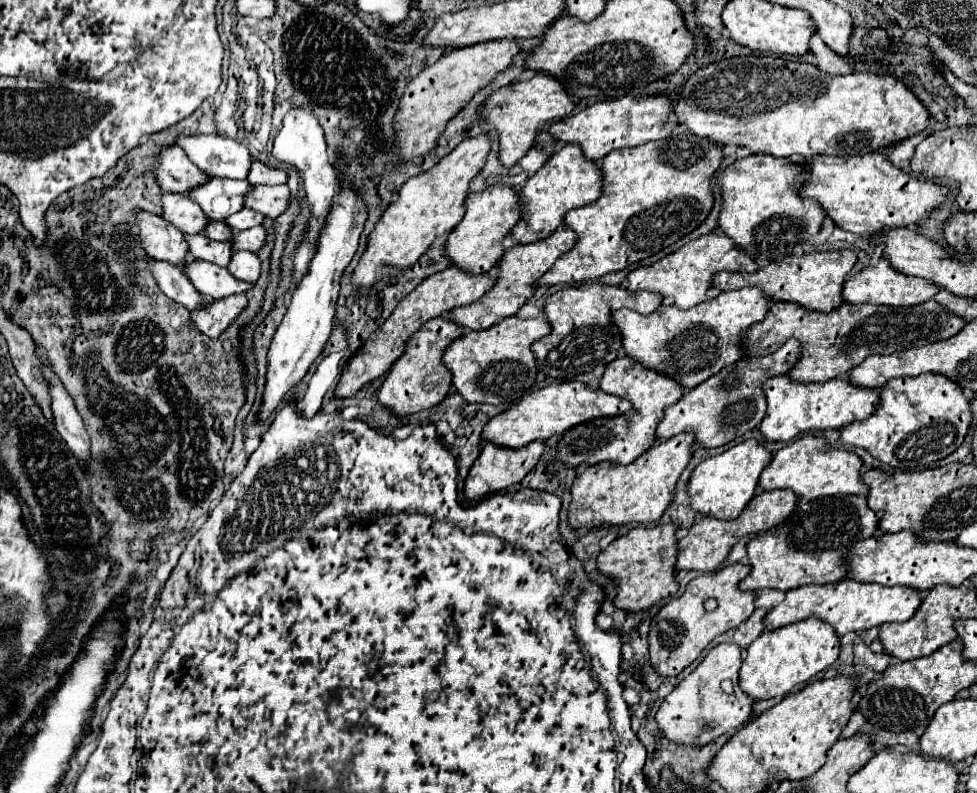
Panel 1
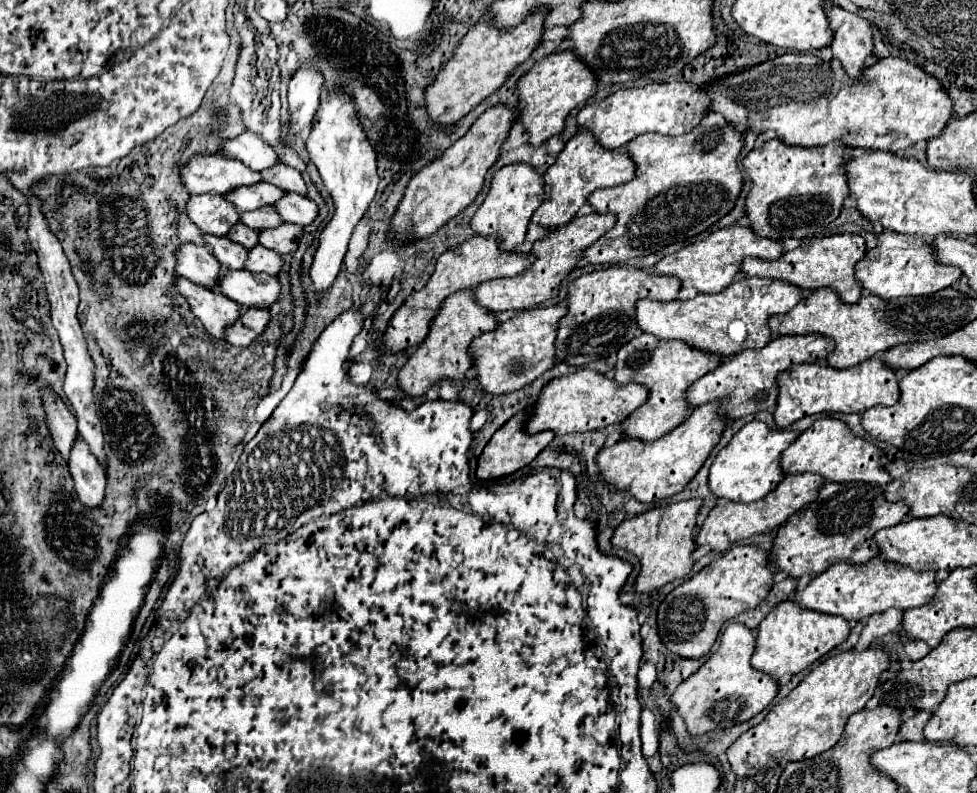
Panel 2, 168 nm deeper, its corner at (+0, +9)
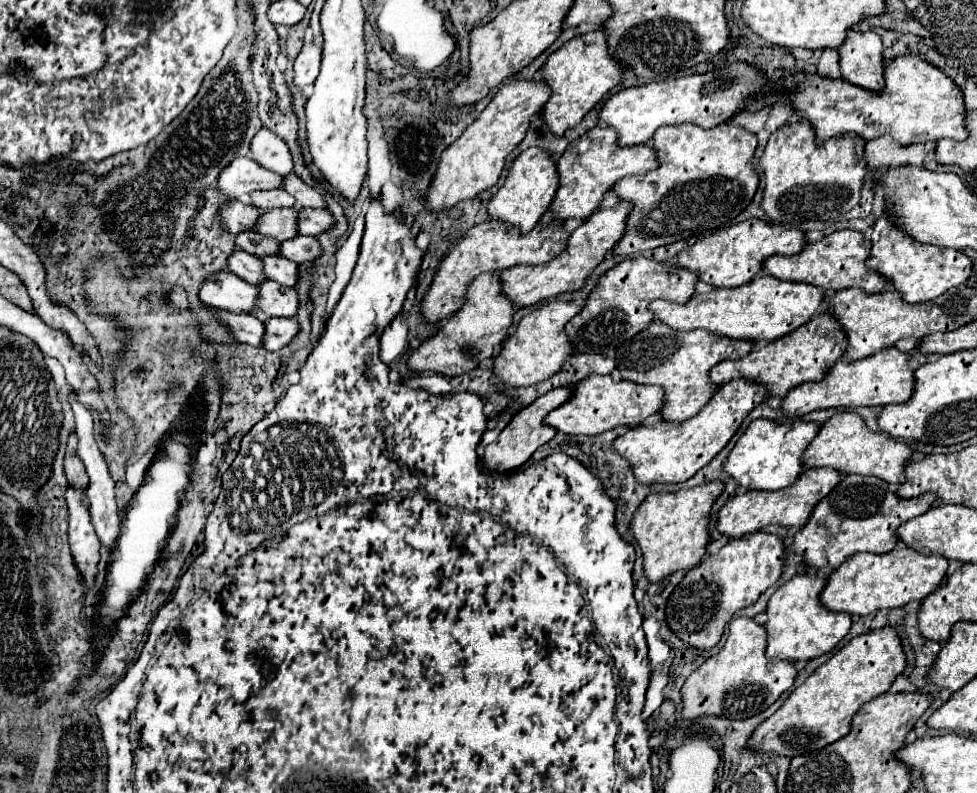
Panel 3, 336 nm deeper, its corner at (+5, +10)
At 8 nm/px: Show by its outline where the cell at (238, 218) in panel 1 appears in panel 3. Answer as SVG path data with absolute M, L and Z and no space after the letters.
M270 209L264 211L254 223L254 231L274 237L278 241L294 237L296 231L296 209Z

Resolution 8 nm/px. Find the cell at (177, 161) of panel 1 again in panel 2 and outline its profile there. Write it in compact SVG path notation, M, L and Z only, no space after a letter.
M195 156L183 170L181 170L181 178L185 188L191 194L227 194L235 188L241 186L251 186L261 182L261 174L247 168L241 160L235 158L227 158L227 156Z

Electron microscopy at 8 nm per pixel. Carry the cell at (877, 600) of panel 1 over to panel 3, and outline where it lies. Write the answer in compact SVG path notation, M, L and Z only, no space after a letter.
M898 545L896 549L884 555L854 553L826 579L826 585L820 593L820 603L830 611L842 611L856 617L870 615L880 609L902 607L912 599L920 601L930 595L940 585L946 567L948 561L944 557L924 557L904 545Z

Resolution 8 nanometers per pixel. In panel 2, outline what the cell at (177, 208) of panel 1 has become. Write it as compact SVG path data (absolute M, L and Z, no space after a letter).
M193 194L187 204L187 214L203 234L211 236L227 236L231 226L241 222L237 208L215 194Z

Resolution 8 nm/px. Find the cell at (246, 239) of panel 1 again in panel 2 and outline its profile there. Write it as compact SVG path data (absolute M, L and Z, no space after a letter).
M283 224L275 230L263 230L259 232L259 242L269 248L275 250L279 254L293 254L299 246L299 240L303 236L303 228L301 226L293 226L293 224Z

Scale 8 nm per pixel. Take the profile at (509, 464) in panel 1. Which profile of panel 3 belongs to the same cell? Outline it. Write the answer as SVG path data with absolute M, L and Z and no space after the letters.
M558 387L558 389L552 389L550 393L538 397L534 403L530 403L530 405L524 407L522 411L518 411L518 413L512 417L512 421L502 429L502 433L498 435L498 439L486 447L484 457L482 457L484 467L486 467L488 471L506 473L506 471L512 471L512 469L518 469L520 465L524 465L538 447L542 447L544 443L548 443L548 441L556 435L556 429L544 425L542 419L544 419L550 411L554 411L556 407L560 407L568 397L570 397L570 389L568 389L568 387Z

